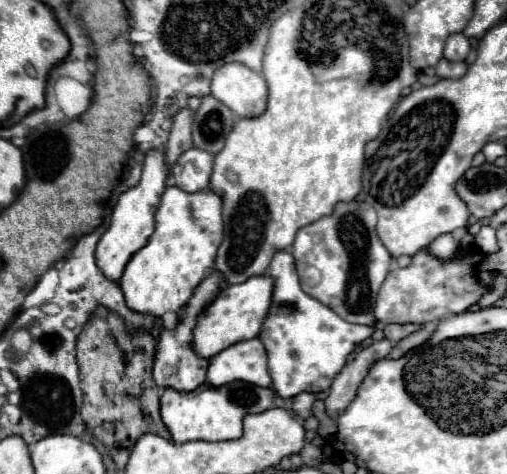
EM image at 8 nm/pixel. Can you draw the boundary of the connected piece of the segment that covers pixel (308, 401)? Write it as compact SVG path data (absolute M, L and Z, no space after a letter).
M327 392L311 395L311 393L299 393L293 397L293 411L297 413L299 419L307 419L311 415L311 405L316 399L325 400L328 396Z

